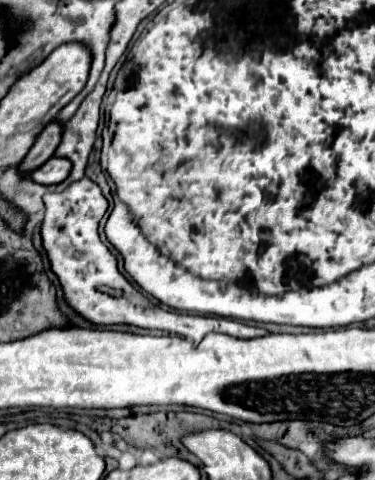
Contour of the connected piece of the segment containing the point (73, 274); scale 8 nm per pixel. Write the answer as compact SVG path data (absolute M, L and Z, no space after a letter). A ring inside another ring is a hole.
M88 178L70 184L60 194L46 194L44 198L46 214L42 222L42 246L50 260L52 272L58 276L66 304L78 312L82 318L96 326L130 324L146 330L162 330L200 342L210 332L230 334L234 338L258 338L268 332L258 326L248 326L230 318L198 316L198 314L178 314L152 304L142 292L138 292L120 272L116 256L102 244L98 236L98 224L108 210L108 200L104 198L98 184Z

